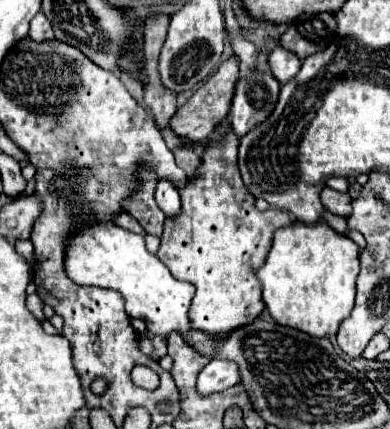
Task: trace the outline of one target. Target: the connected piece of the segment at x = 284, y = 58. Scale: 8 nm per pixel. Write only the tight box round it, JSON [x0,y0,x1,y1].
[268,45,302,83]

